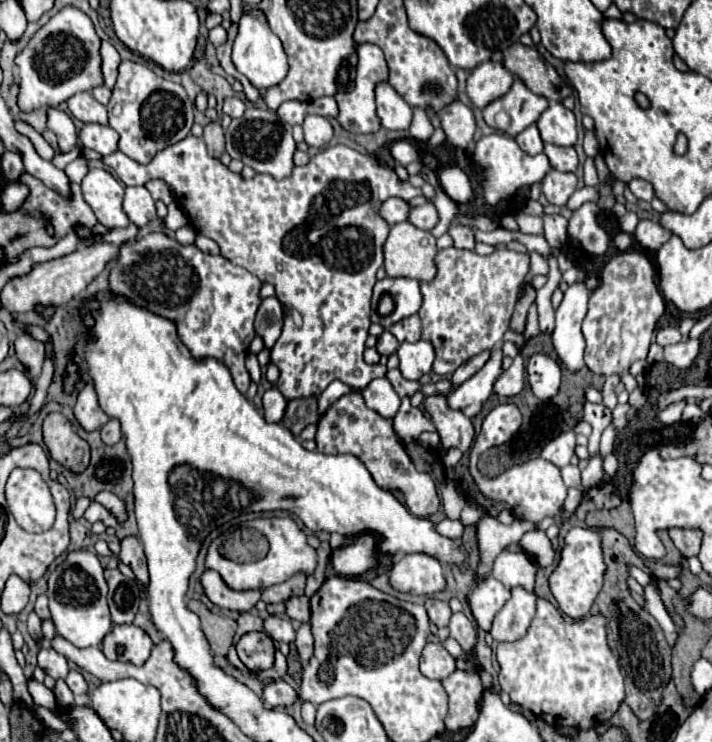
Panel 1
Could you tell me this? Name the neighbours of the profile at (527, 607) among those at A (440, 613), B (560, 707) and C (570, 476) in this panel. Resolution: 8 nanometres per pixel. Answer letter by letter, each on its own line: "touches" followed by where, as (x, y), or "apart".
A: apart
B: touches (527, 628)
C: apart

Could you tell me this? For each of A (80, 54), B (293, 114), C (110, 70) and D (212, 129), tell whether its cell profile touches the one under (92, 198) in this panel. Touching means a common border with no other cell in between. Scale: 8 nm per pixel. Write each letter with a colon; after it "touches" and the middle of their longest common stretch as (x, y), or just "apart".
A: apart
B: apart
C: apart
D: apart

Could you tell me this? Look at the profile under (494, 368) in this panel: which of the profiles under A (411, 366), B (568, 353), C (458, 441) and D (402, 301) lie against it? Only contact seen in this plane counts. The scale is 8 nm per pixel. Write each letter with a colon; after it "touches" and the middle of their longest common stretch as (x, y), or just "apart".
A: apart
B: apart
C: touches (456, 409)
D: apart

